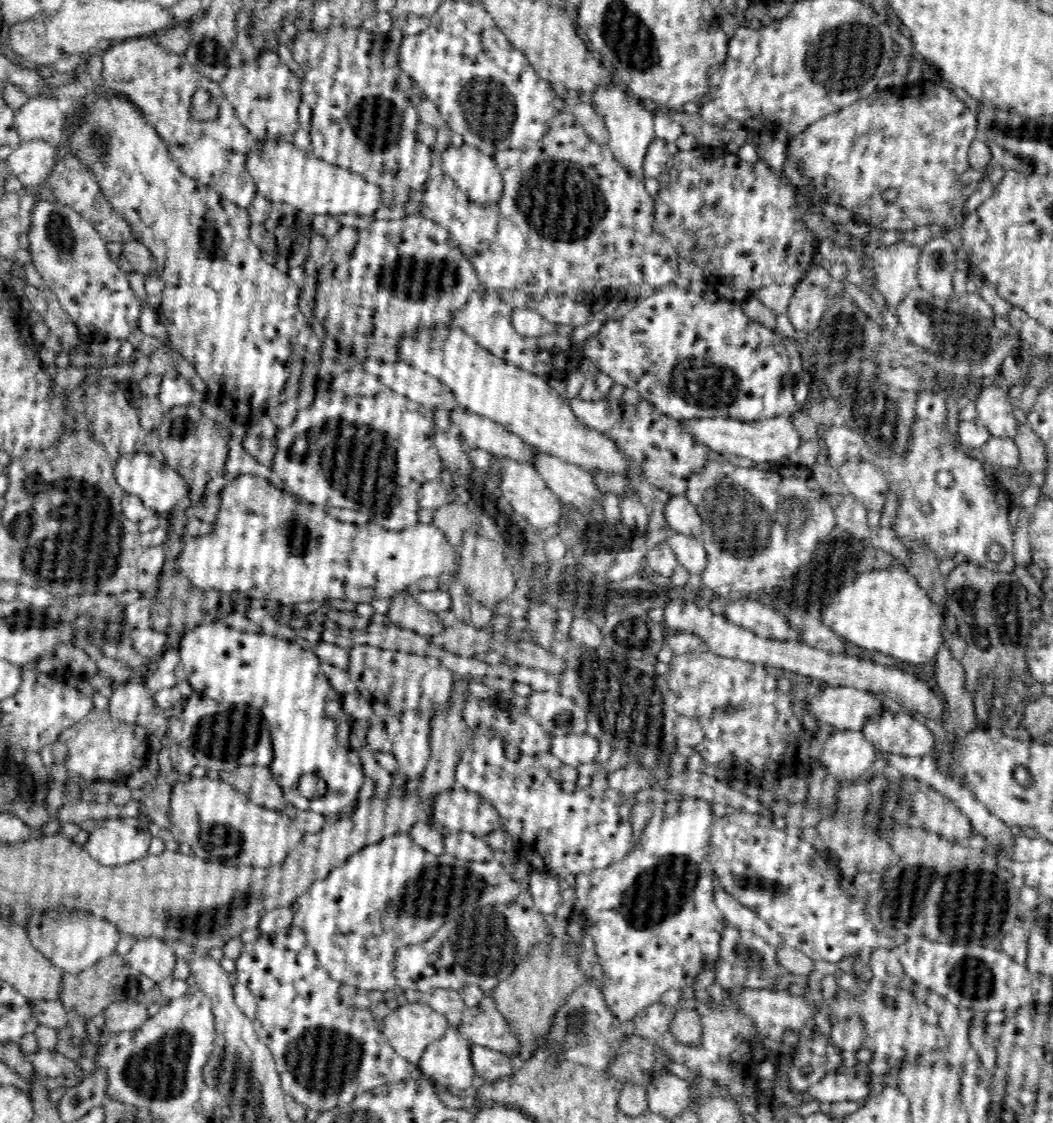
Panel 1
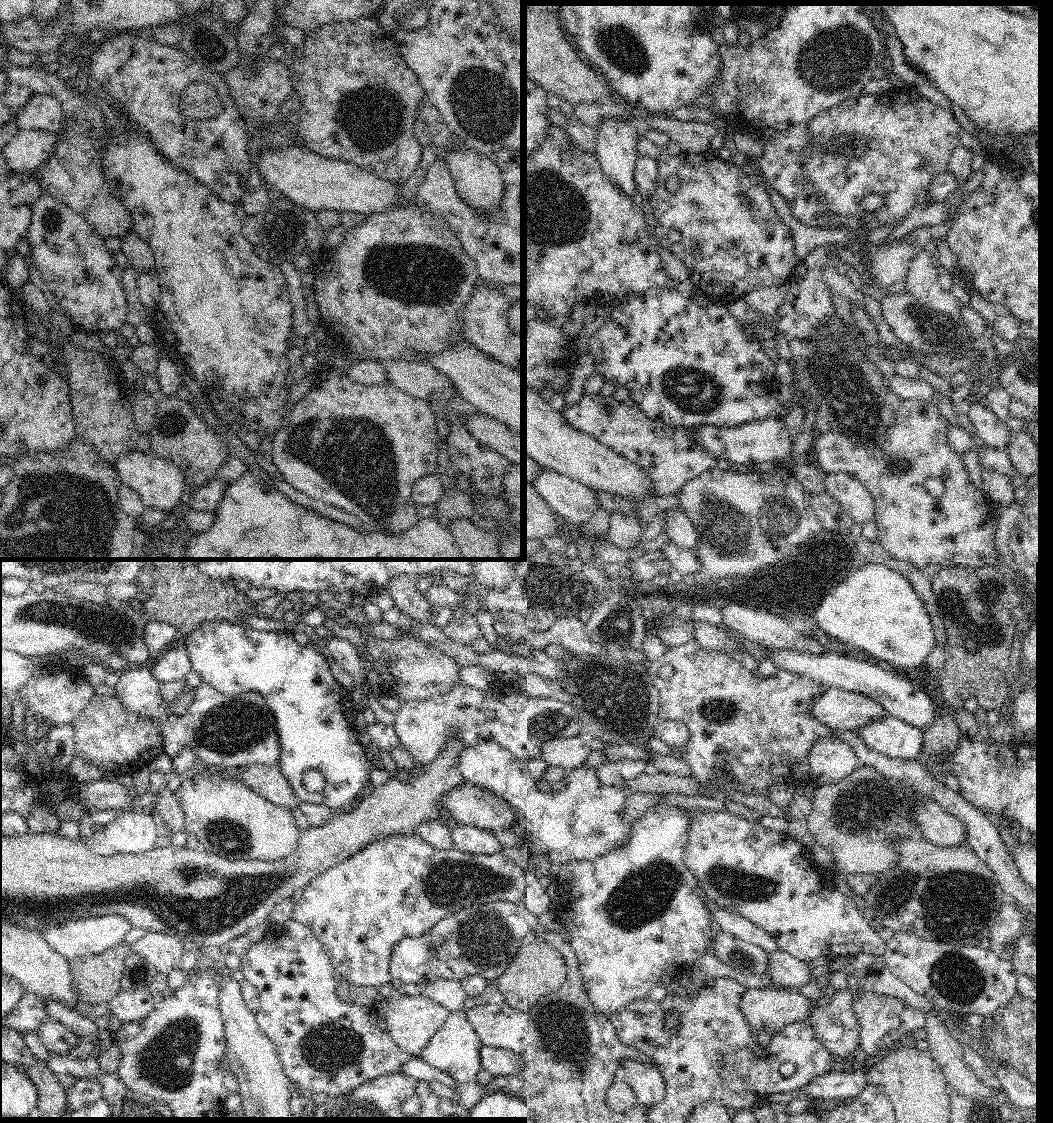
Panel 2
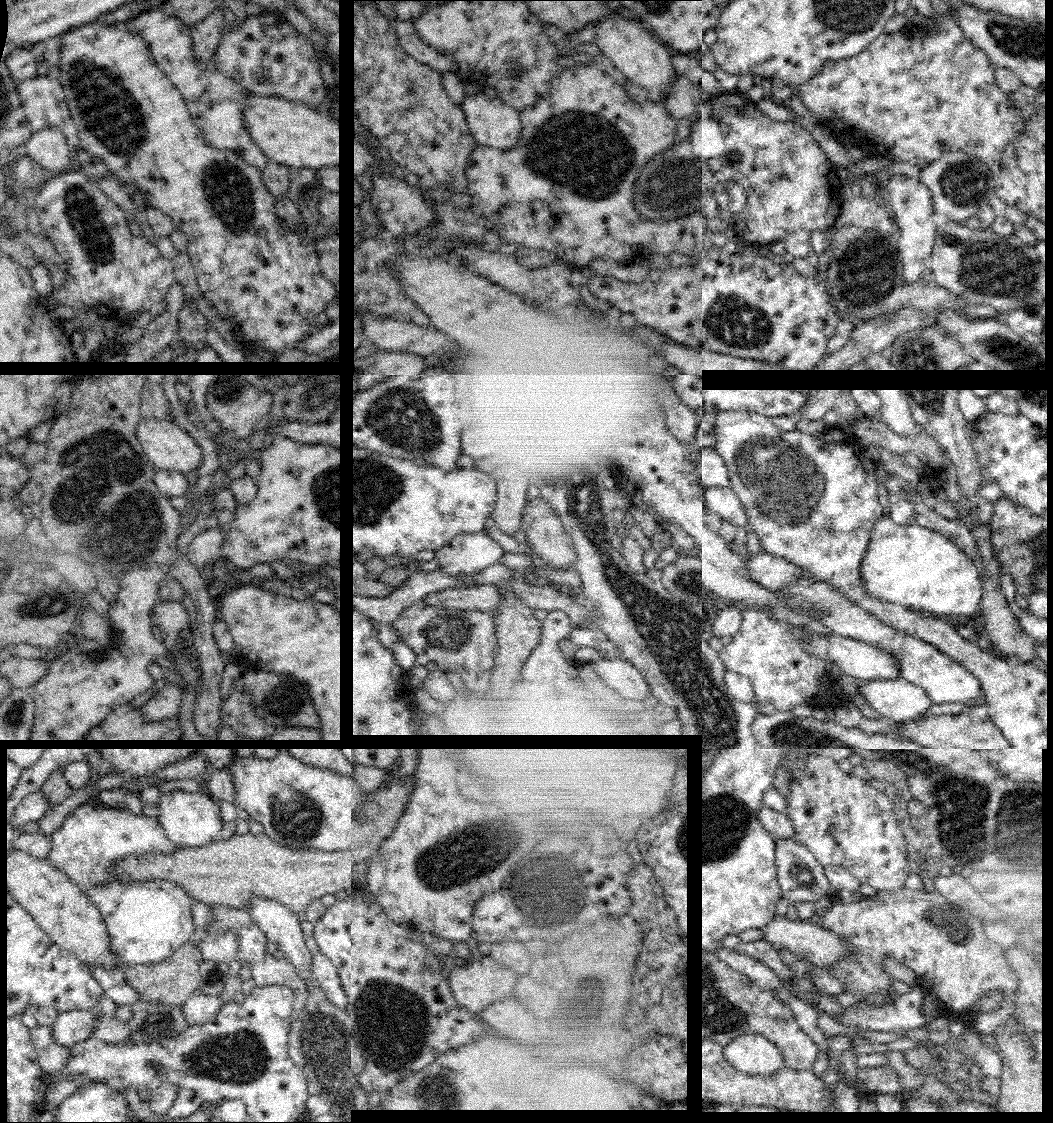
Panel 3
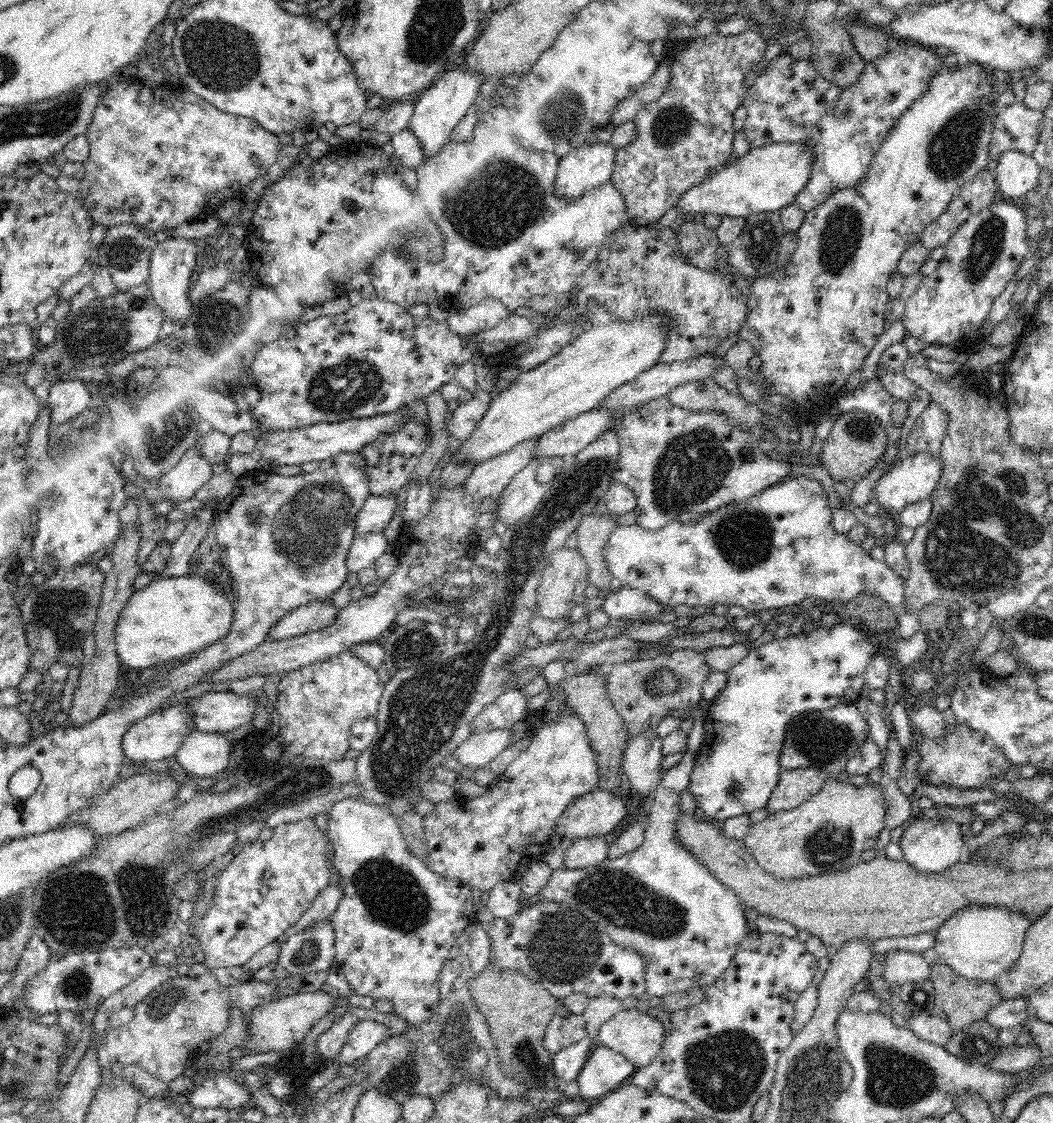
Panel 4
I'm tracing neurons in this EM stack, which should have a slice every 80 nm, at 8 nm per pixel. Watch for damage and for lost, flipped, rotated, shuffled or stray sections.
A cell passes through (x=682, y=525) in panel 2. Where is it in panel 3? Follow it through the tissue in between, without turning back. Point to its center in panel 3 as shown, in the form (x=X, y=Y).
(x=706, y=466)

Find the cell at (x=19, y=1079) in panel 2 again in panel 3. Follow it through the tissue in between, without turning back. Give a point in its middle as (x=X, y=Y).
(x=95, y=1110)

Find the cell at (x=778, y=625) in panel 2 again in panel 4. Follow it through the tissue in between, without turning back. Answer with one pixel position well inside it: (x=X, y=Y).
(x=306, y=619)

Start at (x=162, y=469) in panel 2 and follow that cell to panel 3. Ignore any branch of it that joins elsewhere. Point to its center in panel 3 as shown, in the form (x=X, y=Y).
(x=171, y=450)

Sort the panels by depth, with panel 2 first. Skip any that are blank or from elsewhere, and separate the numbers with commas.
2, 1, 4, 3

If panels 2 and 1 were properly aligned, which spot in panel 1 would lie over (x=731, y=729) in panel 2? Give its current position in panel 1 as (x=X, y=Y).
(x=749, y=729)

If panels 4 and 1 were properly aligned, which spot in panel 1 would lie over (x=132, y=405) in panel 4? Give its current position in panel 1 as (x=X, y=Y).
(x=927, y=408)

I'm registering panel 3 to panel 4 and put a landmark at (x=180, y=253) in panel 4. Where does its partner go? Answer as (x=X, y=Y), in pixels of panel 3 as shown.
(x=909, y=190)

